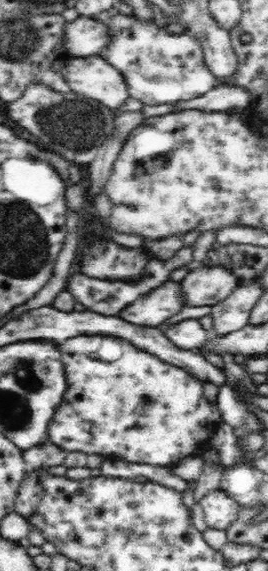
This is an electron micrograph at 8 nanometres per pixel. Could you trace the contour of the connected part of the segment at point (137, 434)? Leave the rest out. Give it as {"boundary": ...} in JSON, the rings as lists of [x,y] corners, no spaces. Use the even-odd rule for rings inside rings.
{"boundary":[[[111,335],[78,336],[73,339],[65,340],[62,344],[58,344],[58,347],[61,350],[61,362],[63,363],[65,370],[67,389],[63,401],[61,401],[61,405],[57,408],[57,411],[51,418],[48,427],[48,441],[68,452],[80,451],[81,453],[89,455],[96,453],[107,459],[123,460],[127,463],[141,463],[155,465],[156,467],[168,467],[172,464],[177,464],[180,459],[189,457],[189,455],[201,455],[201,453],[207,449],[209,439],[213,435],[213,432],[223,422],[222,415],[216,404],[203,398],[203,382],[200,379],[189,375],[189,372],[186,372],[184,368],[177,367],[176,364],[167,363],[151,352],[138,348],[136,344],[132,344],[129,340]]]}

